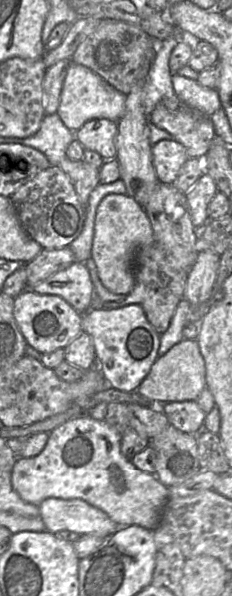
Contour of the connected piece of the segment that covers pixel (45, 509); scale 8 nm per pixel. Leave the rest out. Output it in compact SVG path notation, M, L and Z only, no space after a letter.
M48 498L38 508L51 533L70 530L106 539L119 527L105 512L80 499Z

